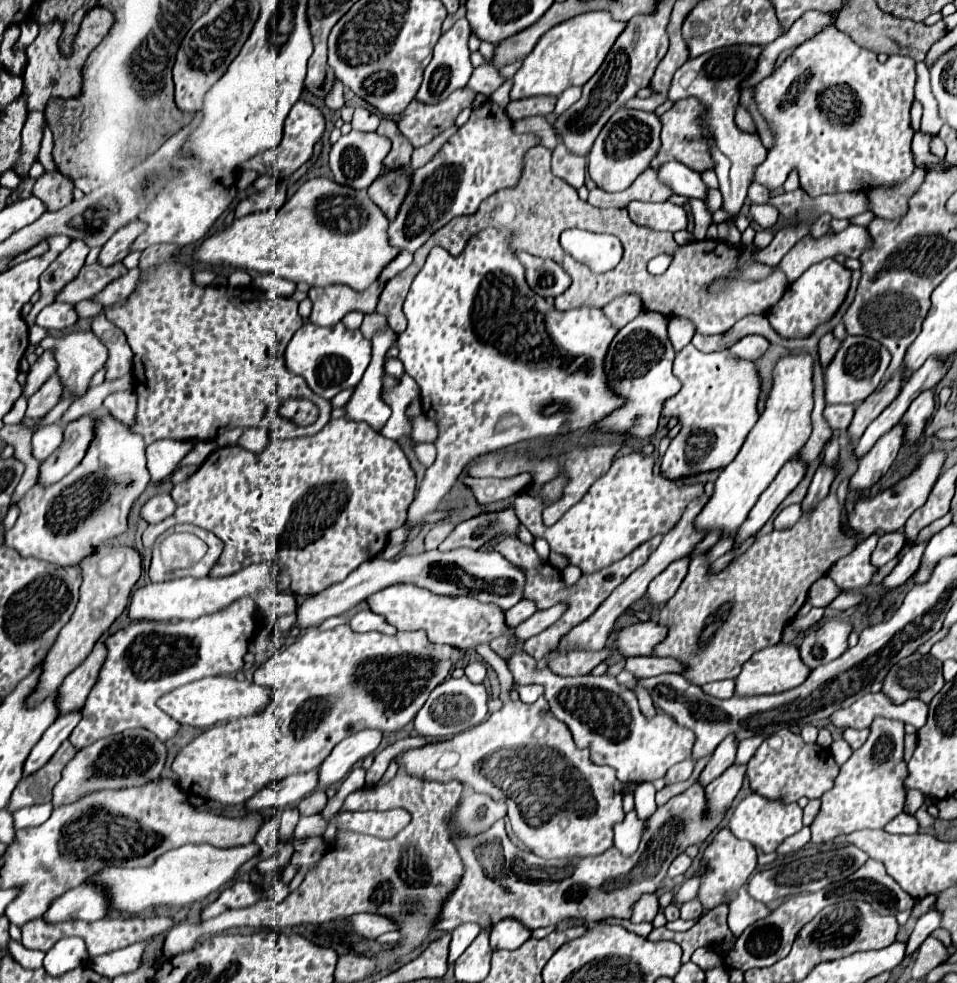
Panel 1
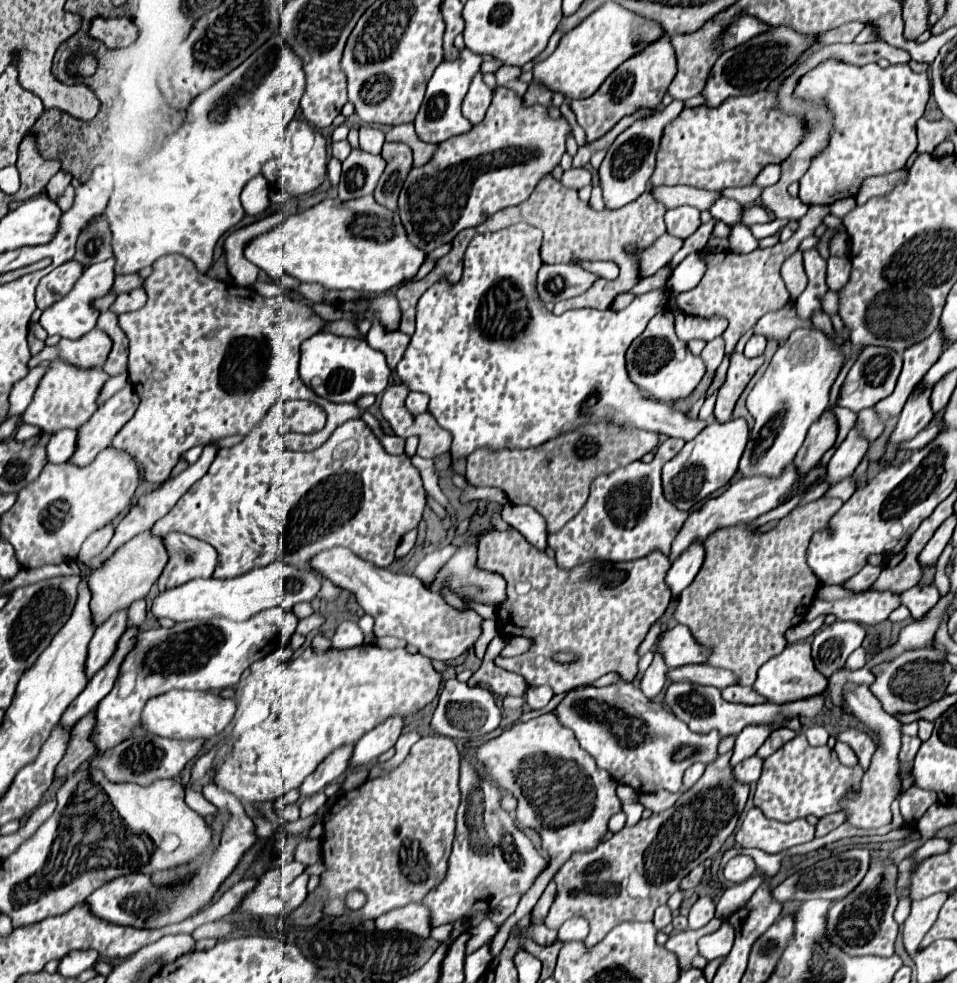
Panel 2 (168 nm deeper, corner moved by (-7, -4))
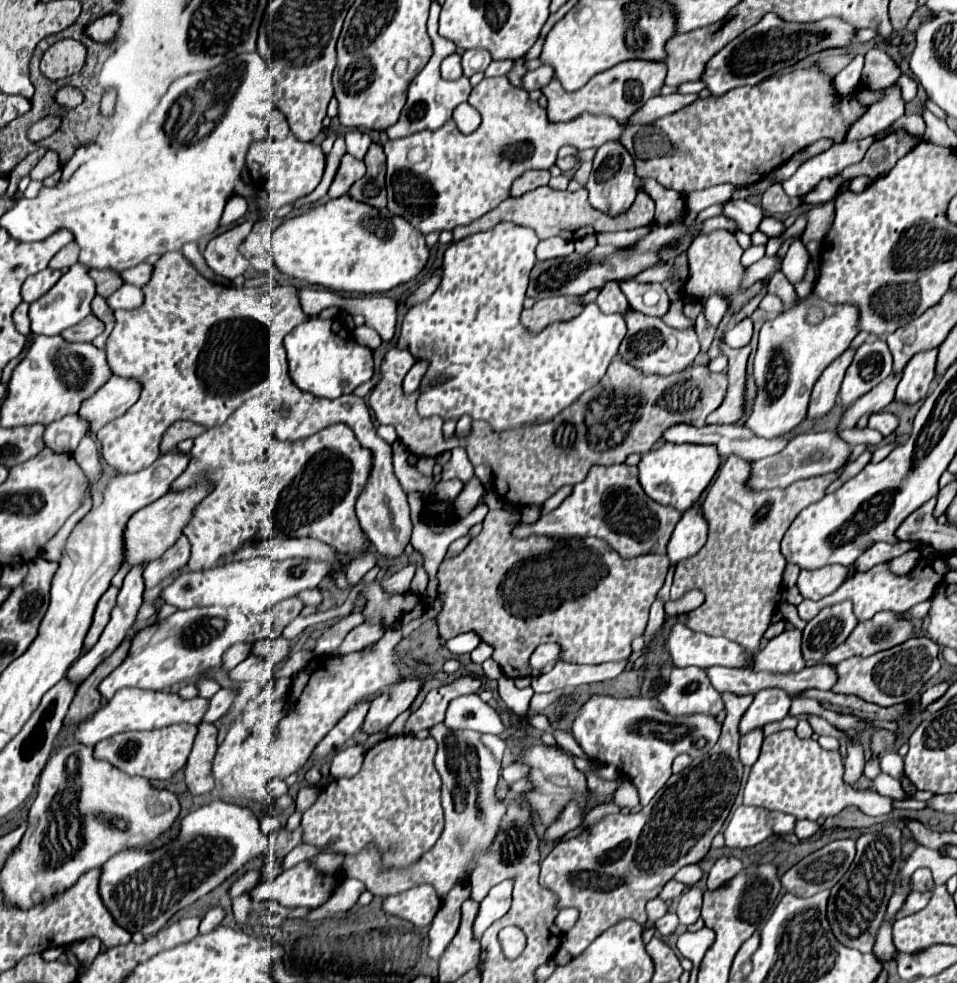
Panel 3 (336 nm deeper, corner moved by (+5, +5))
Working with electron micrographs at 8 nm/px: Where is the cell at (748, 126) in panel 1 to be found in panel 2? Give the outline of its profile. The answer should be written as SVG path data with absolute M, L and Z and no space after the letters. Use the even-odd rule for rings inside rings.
M758 91L748 97L730 97L718 107L692 107L684 109L664 131L660 149L658 149L658 161L656 171L650 179L652 185L676 185L684 183L698 189L708 191L722 191L724 187L744 187L752 185L752 179L756 177L756 171L768 163L780 163L784 161L790 151L800 143L804 135L804 123L794 117L786 115L776 107L776 93L772 91Z

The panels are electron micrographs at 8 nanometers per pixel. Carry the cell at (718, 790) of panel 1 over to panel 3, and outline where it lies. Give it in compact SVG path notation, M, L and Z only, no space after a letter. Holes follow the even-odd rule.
M754 728L754 730L750 730L748 734L742 736L742 740L740 740L740 760L744 762L744 766L752 766L758 760L762 740L764 740L762 728Z

